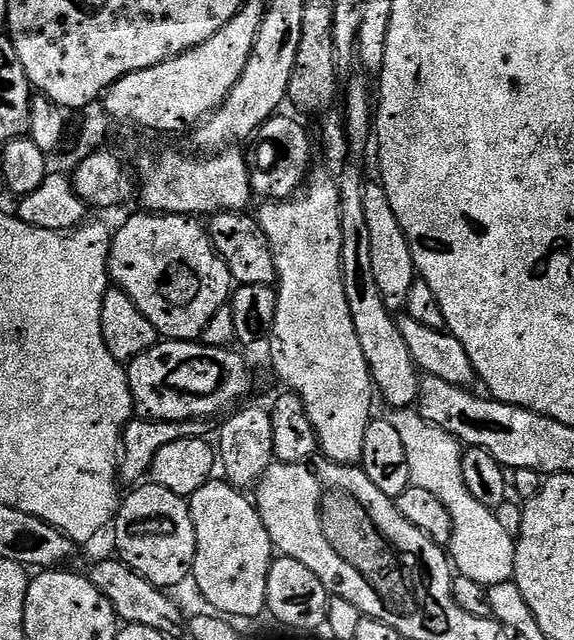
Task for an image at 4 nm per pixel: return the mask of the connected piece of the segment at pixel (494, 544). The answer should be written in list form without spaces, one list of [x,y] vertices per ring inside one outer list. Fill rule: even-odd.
[[[395,408],[390,411],[389,421],[401,435],[405,457],[409,460],[409,476],[412,486],[433,492],[441,504],[449,510],[453,518],[453,536],[449,547],[449,557],[459,574],[477,580],[477,584],[488,588],[510,582],[515,576],[515,539],[501,528],[492,507],[481,504],[465,486],[465,476],[461,476],[461,460],[464,447],[458,438],[445,428],[429,424],[415,408]]]

